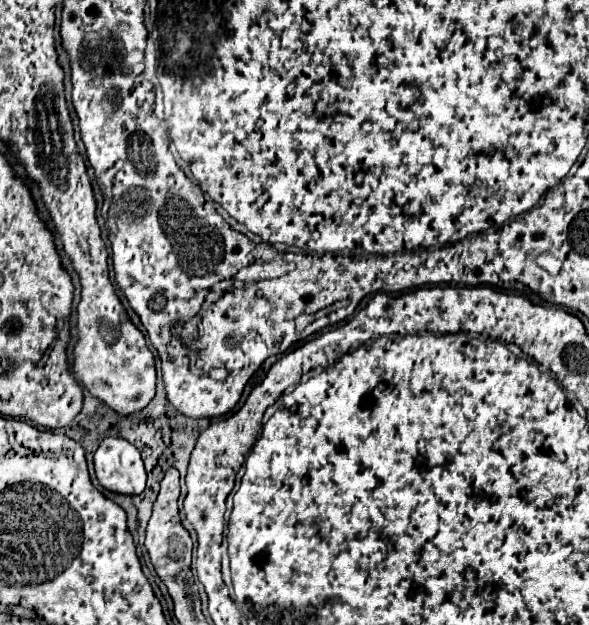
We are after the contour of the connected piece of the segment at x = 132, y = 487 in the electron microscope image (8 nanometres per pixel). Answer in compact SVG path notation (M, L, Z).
M106 438L94 454L96 478L102 488L136 496L146 488L146 470L140 452L124 438Z

